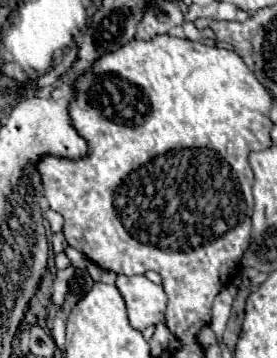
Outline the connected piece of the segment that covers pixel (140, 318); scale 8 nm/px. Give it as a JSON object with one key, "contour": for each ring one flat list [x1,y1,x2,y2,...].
{"contour":[[117,276,117,288,125,298,129,322,135,330,143,332,145,328,163,322,167,296,161,286,145,276]]}

